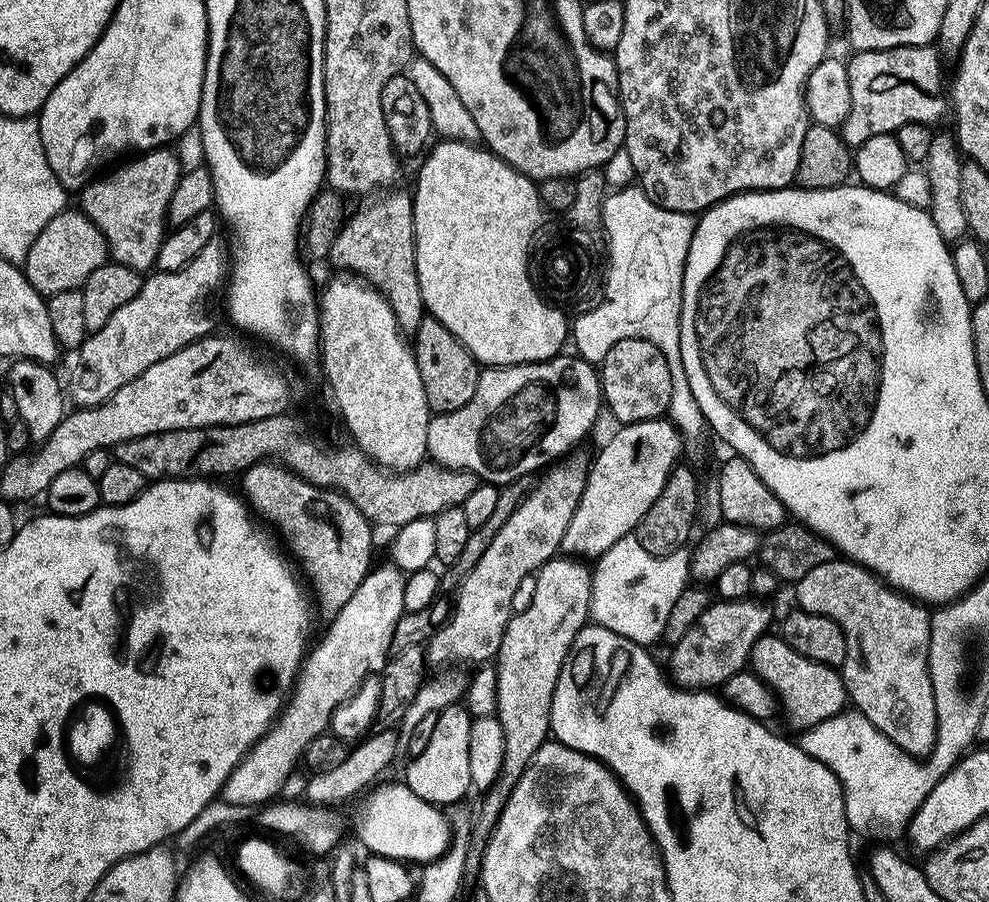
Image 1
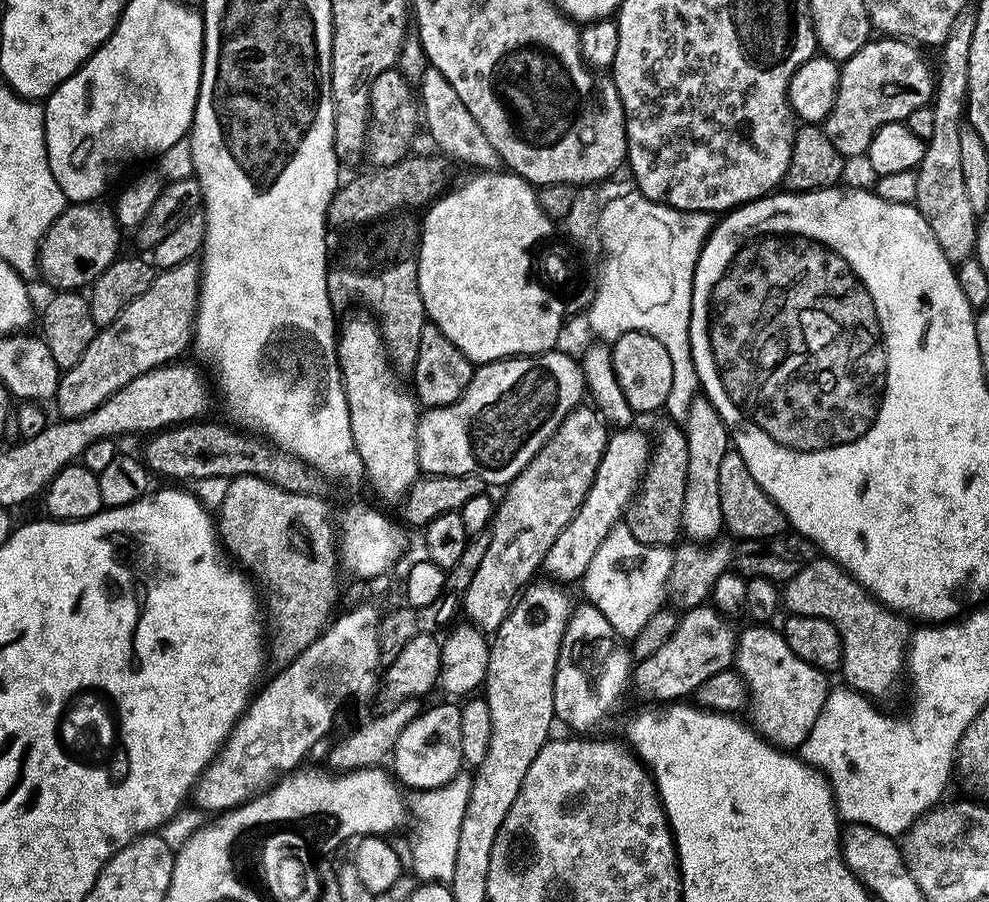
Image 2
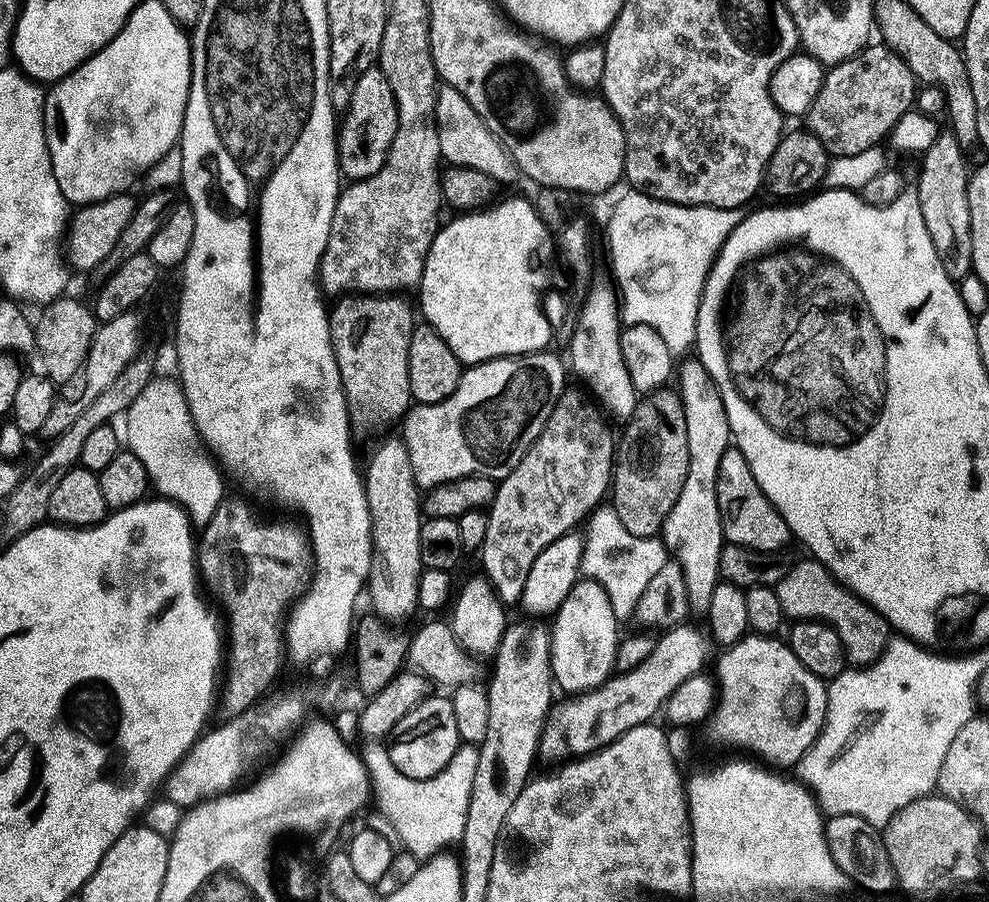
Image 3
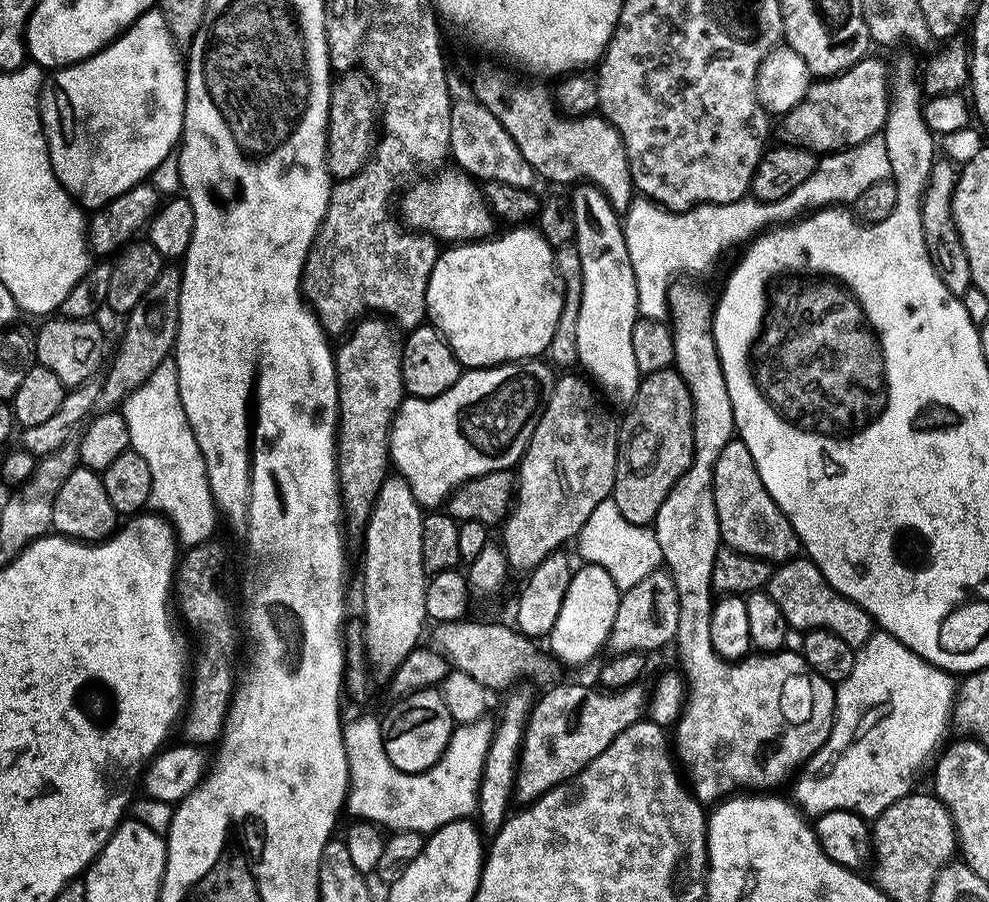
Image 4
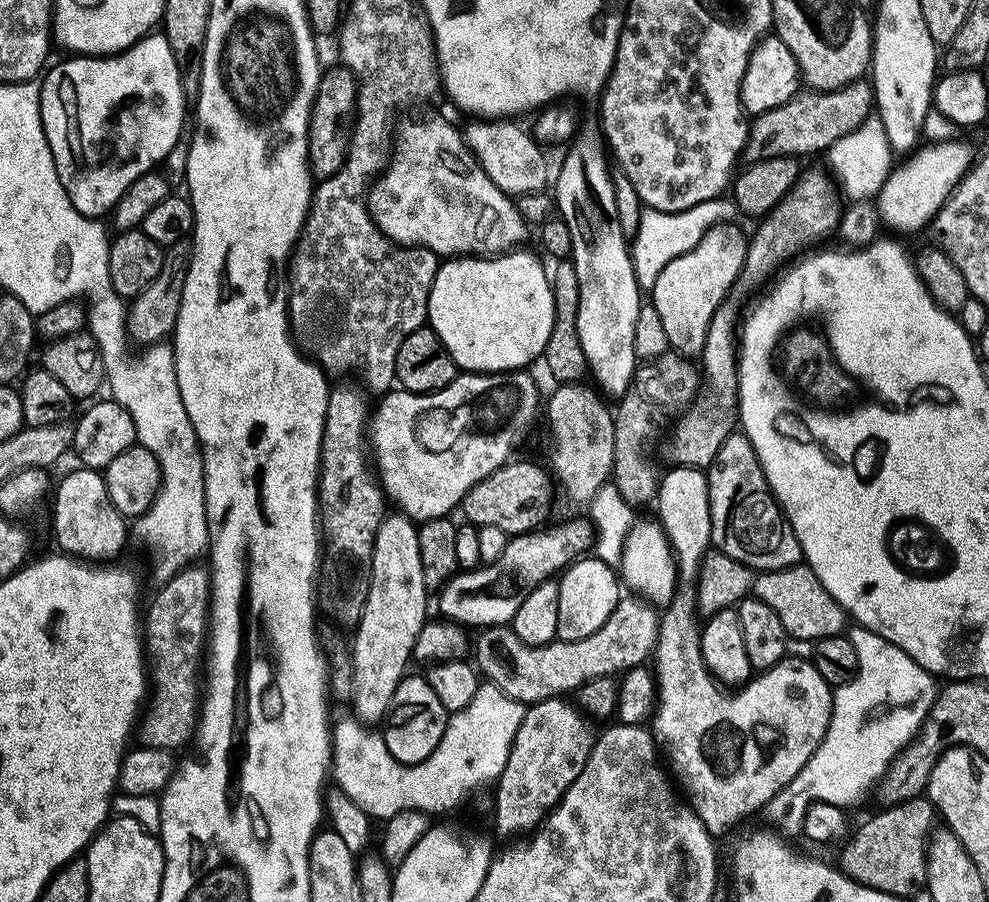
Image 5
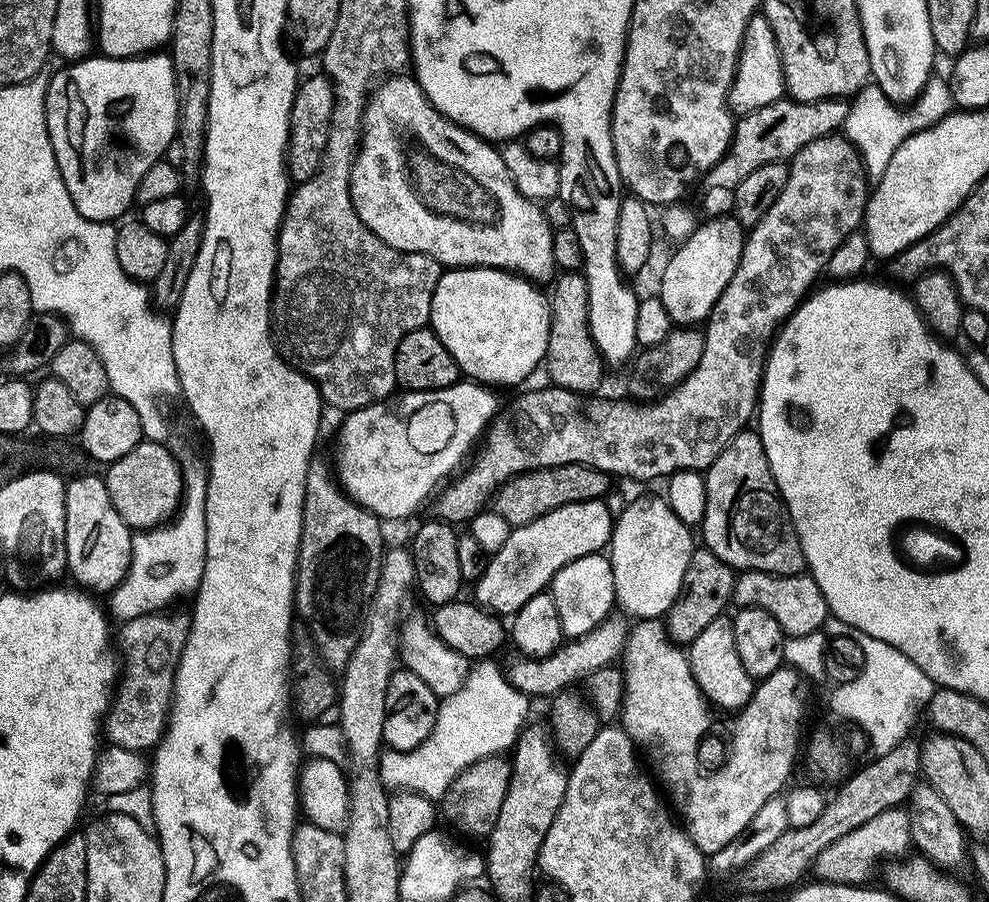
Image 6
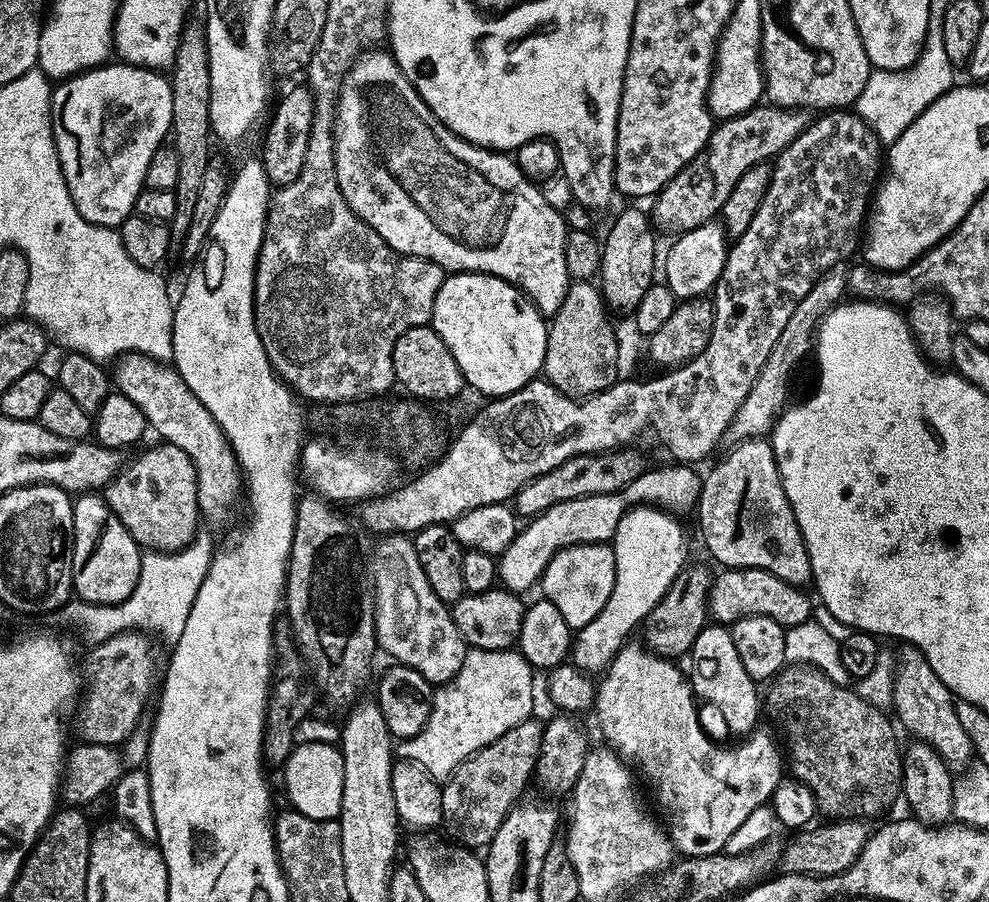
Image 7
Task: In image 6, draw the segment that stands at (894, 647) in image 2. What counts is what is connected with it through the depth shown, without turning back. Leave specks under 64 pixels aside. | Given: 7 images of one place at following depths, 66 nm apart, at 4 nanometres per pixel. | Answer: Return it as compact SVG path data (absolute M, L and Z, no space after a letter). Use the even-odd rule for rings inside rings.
M745 572L736 577L737 609L766 610L782 626L785 637L805 638L815 632L825 631L824 623L830 620L828 603L811 574L802 576L771 576L765 572Z

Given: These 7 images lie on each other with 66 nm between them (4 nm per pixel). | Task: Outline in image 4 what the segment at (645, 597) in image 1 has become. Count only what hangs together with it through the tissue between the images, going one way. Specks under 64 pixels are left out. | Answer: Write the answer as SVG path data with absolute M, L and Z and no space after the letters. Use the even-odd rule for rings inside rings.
M613 499L602 502L598 506L598 510L594 510L594 514L590 514L590 522L586 522L586 526L580 531L579 544L580 556L584 559L583 563L585 565L593 564L606 570L606 574L610 574L610 578L614 578L621 593L634 590L639 583L650 578L664 564L662 546L658 546L655 531L651 527L639 528L626 522L626 518L622 518L622 510L618 510Z

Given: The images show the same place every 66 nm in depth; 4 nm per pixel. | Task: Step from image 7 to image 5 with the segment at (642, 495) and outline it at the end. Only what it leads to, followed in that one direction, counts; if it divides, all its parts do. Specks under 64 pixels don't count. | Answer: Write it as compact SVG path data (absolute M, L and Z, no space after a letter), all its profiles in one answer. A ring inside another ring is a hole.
M585 517L556 526L551 531L545 530L515 536L499 560L472 572L461 571L453 576L438 594L441 615L447 621L466 628L480 626L479 629L485 630L511 625L526 598L538 586L563 573L595 543L595 528Z

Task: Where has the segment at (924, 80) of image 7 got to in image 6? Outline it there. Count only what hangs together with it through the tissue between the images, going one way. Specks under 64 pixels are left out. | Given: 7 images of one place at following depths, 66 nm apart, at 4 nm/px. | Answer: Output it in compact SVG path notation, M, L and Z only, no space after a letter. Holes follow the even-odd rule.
M940 74L933 75L928 85L924 87L924 93L919 100L907 110L901 110L893 104L881 88L869 86L863 88L860 95L851 101L842 132L860 153L869 181L879 182L889 169L890 162L893 161L894 154L898 153L899 148L917 132L924 132L932 125L946 119L953 108L949 81L944 76L940 77Z

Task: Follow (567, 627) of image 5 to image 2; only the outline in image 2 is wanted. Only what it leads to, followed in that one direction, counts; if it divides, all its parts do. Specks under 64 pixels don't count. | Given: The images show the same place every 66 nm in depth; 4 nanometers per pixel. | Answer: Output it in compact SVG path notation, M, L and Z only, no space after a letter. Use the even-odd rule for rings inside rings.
M577 607L572 613L572 621L562 642L556 671L556 714L561 721L565 720L576 734L588 734L591 733L588 732L591 728L598 727L615 710L616 703L623 698L627 688L629 691L634 680L634 661L624 637L618 635L614 626L606 622L606 618L597 608L583 607Z

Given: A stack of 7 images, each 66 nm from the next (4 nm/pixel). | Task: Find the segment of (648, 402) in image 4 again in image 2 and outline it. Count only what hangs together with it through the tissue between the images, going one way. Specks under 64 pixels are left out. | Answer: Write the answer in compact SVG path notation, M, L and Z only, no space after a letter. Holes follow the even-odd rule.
M665 422L654 435L652 460L640 485L640 495L628 510L626 526L642 546L672 548L679 545L684 530L686 488L690 478L690 450L685 429L679 424Z

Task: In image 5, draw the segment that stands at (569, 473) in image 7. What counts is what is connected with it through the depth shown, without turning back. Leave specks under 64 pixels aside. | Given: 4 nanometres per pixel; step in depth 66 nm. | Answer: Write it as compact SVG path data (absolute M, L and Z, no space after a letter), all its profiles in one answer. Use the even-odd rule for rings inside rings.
M509 462L500 468L494 474L490 474L490 478L486 478L478 486L474 486L469 492L468 497L464 499L462 505L462 513L464 512L464 520L469 525L475 525L476 528L497 527L504 531L508 537L522 536L525 533L534 533L543 525L544 515L548 512L552 500L548 497L548 480L550 484L550 476L547 471L544 472L534 464L516 464L517 462Z

